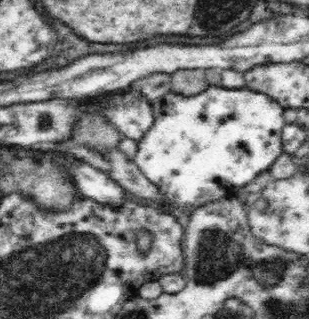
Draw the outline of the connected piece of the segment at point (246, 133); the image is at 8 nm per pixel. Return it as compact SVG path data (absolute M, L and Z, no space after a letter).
M210 86L203 93L185 96L167 93L150 104L153 123L149 131L138 141L138 150L134 164L161 187L177 204L193 204L197 207L204 203L230 198L236 187L252 182L275 163L283 148L282 129L286 124L283 118L285 108L272 97L251 88L227 89L222 86Z

